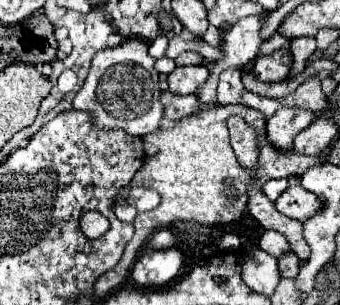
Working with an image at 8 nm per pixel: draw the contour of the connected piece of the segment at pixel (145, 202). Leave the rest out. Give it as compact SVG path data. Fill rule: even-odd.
M132 189L130 197L132 197L138 211L150 211L150 209L158 207L158 203L160 203L158 193L150 191L150 189Z

